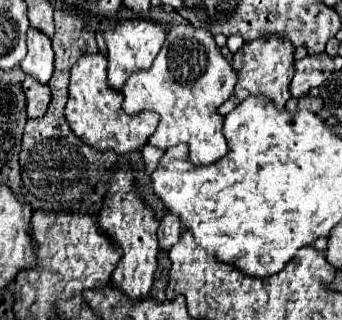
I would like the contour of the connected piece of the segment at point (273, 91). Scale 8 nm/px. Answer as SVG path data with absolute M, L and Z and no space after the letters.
M270 36L270 38L258 38L254 42L246 42L232 58L232 66L238 72L238 84L236 84L236 94L232 94L228 98L226 104L220 106L220 114L226 116L228 112L232 112L242 100L246 100L248 96L262 92L264 96L268 96L276 108L284 108L286 102L290 100L290 78L294 76L294 46L288 38L278 38L278 36Z

